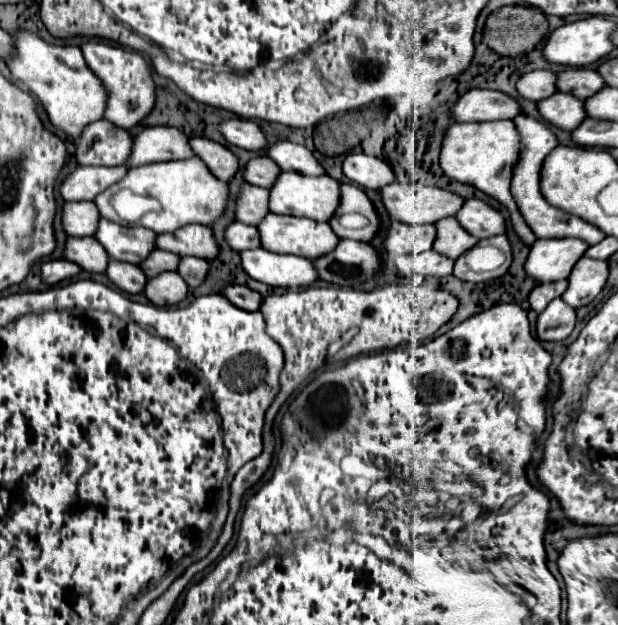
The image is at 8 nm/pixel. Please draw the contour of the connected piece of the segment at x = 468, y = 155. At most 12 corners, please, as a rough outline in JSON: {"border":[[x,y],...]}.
{"border":[[512,121],[454,123],[440,167],[508,207],[518,237],[536,235],[512,193],[522,153]]}

